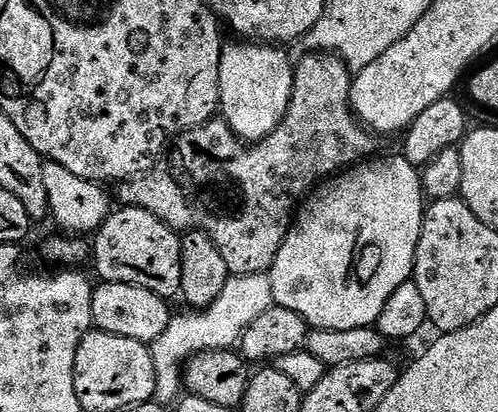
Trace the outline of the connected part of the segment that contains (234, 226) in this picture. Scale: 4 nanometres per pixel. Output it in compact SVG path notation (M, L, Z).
M321 51L306 53L303 58L302 62L297 62L294 71L294 90L288 111L272 135L263 141L246 144L241 137L234 136L230 124L221 119L187 129L178 134L161 164L149 173L131 177L117 186L118 197L122 200L119 202L131 209L147 209L179 234L198 229L208 235L208 239L216 243L216 251L224 255L224 263L228 263L228 271L235 277L271 269L288 235L300 199L339 171L373 158L379 152L379 138L358 120L350 106L352 71L345 61L337 53Z

